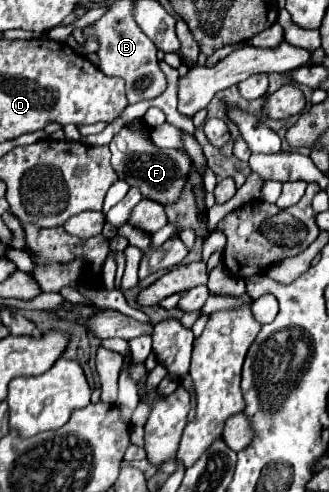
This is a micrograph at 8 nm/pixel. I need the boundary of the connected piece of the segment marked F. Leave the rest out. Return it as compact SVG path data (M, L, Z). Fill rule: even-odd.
M137 118L131 124L123 126L121 132L113 136L109 148L111 148L111 166L113 166L113 170L129 186L139 188L143 198L159 202L163 206L171 206L181 198L183 188L185 188L187 178L189 178L189 172L193 168L191 158L183 150L175 150L175 148L167 150L167 148L155 146L153 140L151 140L151 132L149 132L143 118Z

